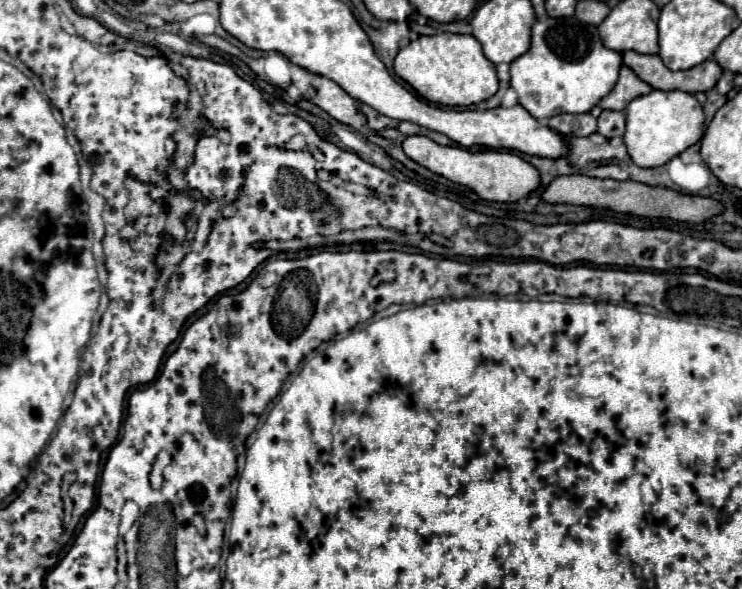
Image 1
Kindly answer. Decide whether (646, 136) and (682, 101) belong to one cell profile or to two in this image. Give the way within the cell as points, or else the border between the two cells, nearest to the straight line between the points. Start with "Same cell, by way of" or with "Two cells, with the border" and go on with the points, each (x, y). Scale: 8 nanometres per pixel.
Same cell, by way of (646, 127)

